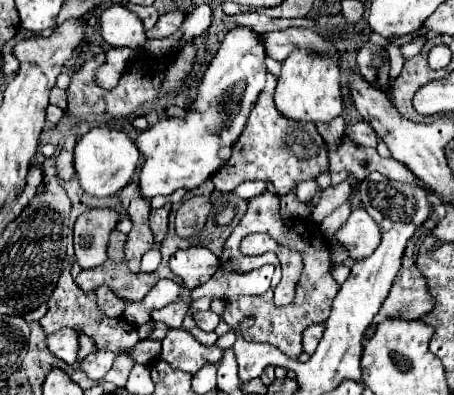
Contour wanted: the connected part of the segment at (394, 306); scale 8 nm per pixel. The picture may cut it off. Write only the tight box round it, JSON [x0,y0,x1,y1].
[366,228,434,340]

